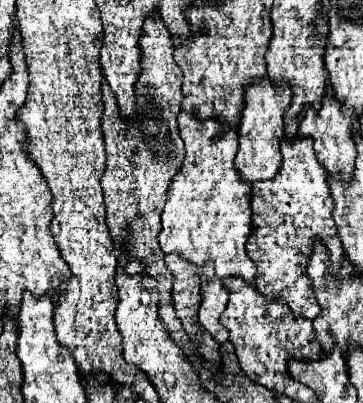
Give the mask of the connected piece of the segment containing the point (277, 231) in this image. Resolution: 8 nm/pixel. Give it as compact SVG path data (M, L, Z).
M292 137L290 141L282 139L280 149L282 149L282 165L280 165L280 171L276 173L276 177L272 177L268 181L258 181L252 185L252 225L254 227L252 227L252 233L246 243L246 253L258 269L256 289L262 295L268 295L272 299L282 299L300 317L314 319L320 315L320 305L316 303L316 297L312 293L312 281L306 275L312 245L316 239L324 241L324 245L328 247L330 257L332 257L334 273L338 273L338 269L342 267L342 257L344 257L342 243L338 241L338 233L336 233L336 223L332 219L334 199L332 199L330 187L328 187L328 173L326 173L326 169L322 169L322 165L314 157L314 147L312 147L310 137Z

